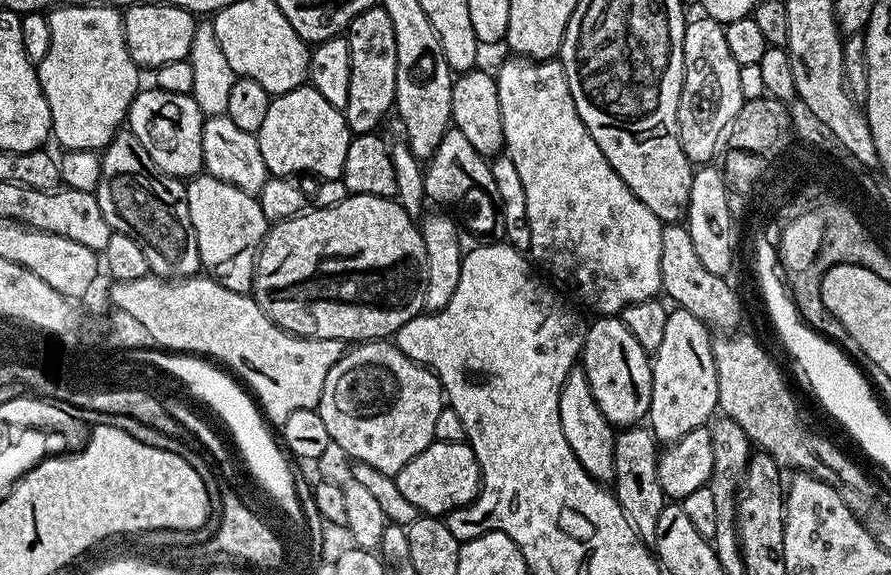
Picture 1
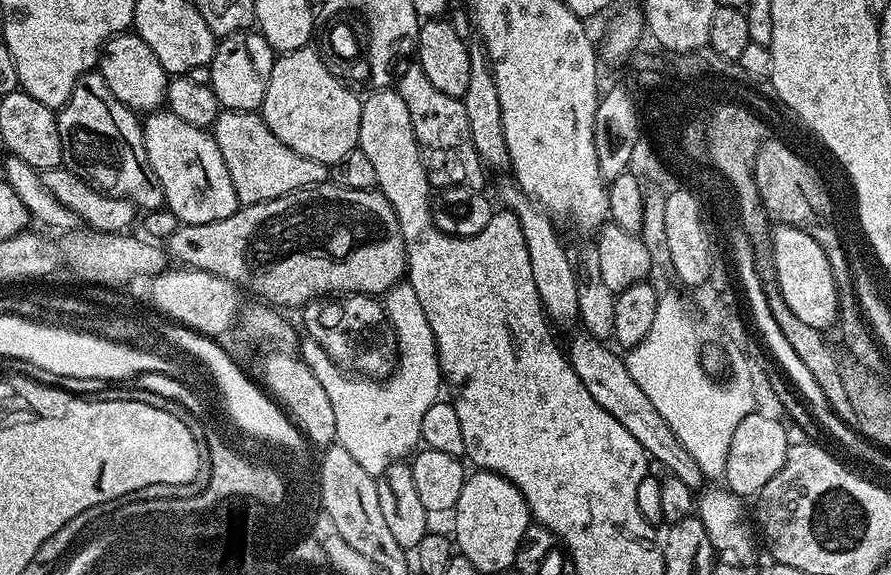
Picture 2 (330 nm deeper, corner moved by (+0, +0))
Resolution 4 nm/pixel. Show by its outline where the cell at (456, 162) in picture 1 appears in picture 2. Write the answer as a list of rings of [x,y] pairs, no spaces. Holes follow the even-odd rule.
[[[412,62],[412,65],[405,70],[394,84],[394,91],[406,102],[406,110],[410,110],[410,126],[414,130],[414,138],[420,147],[420,161],[424,163],[424,169],[428,172],[429,185],[440,188],[469,188],[467,191],[472,194],[479,193],[484,184],[484,172],[486,165],[480,159],[478,150],[474,150],[474,138],[470,134],[470,121],[466,119],[466,106],[459,96],[442,94],[426,78],[426,70],[420,68],[419,63]]]

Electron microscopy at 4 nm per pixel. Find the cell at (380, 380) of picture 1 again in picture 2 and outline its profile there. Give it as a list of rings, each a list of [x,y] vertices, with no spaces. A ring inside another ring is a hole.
[[[340,294],[335,298],[321,298],[312,300],[304,305],[304,328],[307,339],[318,342],[326,350],[326,354],[339,368],[349,374],[359,374],[369,378],[383,378],[392,375],[392,369],[398,363],[398,345],[396,332],[392,323],[388,321],[388,315],[384,312],[383,303],[375,296],[363,294]]]

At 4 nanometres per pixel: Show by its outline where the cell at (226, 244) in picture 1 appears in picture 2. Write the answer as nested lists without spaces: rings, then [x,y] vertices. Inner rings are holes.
[[[167,110],[147,113],[142,127],[146,154],[154,174],[158,174],[165,205],[180,219],[181,224],[218,222],[236,212],[238,201],[234,194],[234,182],[230,182],[226,162],[222,162],[222,150],[218,150],[211,131],[190,126],[190,122],[182,122],[182,118]]]

